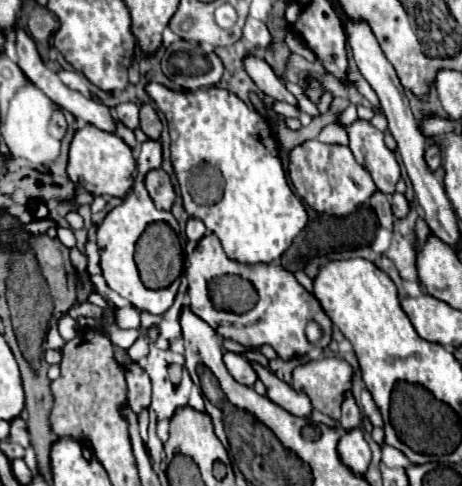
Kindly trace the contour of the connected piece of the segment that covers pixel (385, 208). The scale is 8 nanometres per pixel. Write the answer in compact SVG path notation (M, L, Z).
M376 192L376 194L370 198L370 206L374 208L380 226L392 232L394 216L392 216L392 210L390 210L390 198L388 198L386 194L382 194L382 192Z

